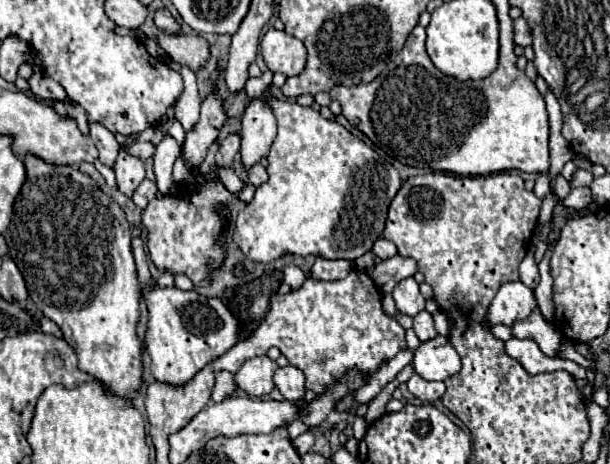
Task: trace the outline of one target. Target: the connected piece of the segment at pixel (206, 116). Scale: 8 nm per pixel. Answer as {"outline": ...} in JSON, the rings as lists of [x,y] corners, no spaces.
{"outline":[[[213,92],[207,96],[207,100],[201,104],[201,118],[197,126],[187,132],[185,146],[183,146],[183,158],[191,168],[199,168],[207,148],[217,140],[221,128],[225,122],[225,112],[221,108],[221,98]]]}

